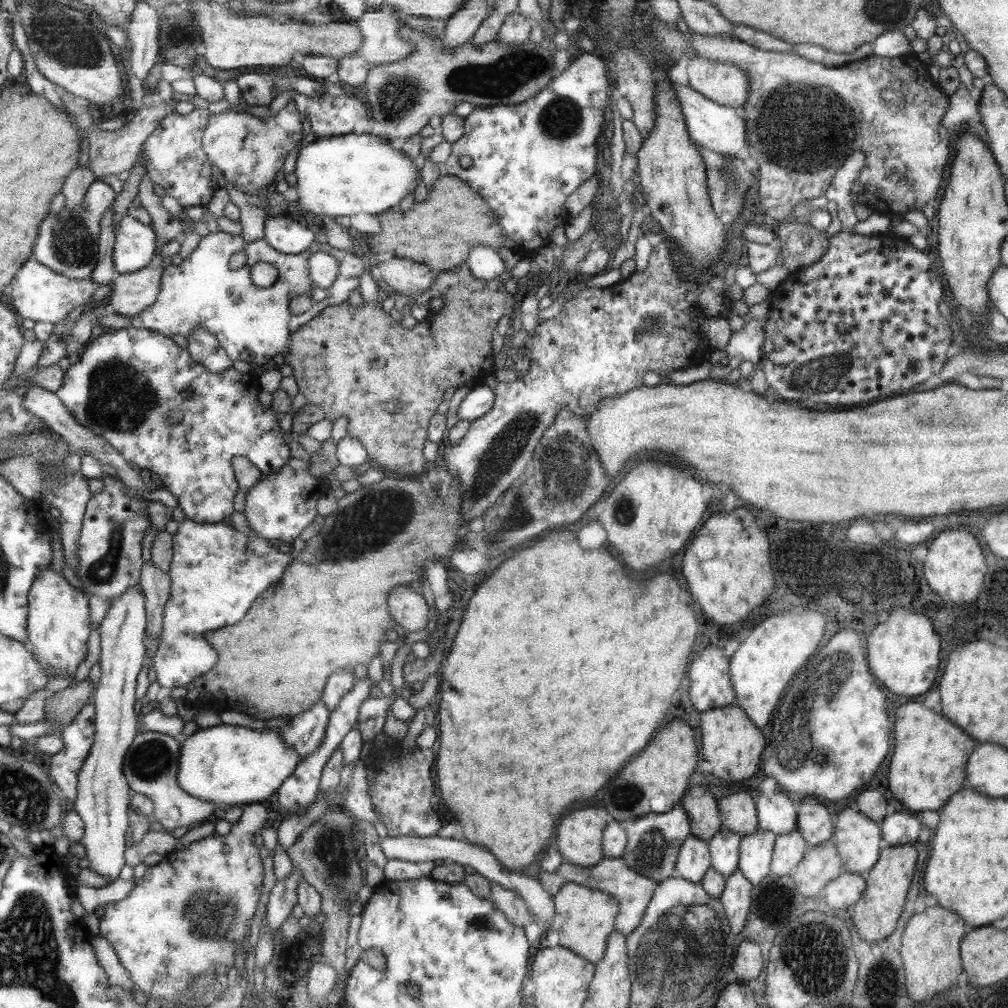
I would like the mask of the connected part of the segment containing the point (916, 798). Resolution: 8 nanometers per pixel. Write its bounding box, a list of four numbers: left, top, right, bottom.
[891,702,973,812]

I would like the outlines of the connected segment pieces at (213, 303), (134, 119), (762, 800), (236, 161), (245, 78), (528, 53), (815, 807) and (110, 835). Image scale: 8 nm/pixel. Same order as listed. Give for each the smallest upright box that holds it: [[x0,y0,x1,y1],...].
[[130,232,366,365],[57,88,177,181],[756,794,795,834],[200,98,301,217],[235,73,277,107],[361,26,553,144],[797,797,833,845],[73,584,146,882]]

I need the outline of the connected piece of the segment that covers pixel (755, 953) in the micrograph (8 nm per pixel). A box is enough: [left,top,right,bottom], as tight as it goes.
[733,938,762,984]

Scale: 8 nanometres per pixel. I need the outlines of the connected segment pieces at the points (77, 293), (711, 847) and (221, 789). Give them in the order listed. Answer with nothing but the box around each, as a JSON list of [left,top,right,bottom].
[[11,258,113,325],[707,828,740,879],[176,724,297,807]]

